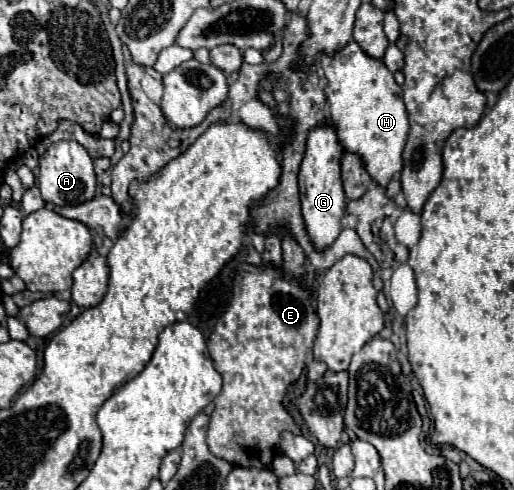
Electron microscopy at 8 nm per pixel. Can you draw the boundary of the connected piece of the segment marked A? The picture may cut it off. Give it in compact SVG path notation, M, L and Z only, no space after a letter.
M60 140L54 142L44 156L40 156L40 174L38 174L38 188L46 204L52 206L78 206L88 202L96 194L96 174L94 174L94 160L80 146L76 140Z

